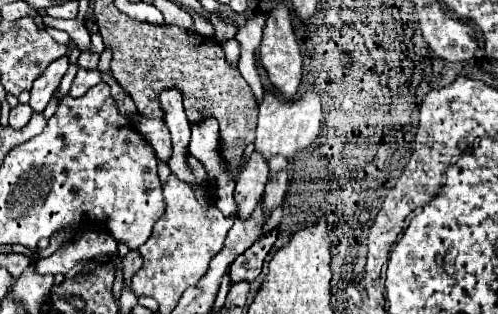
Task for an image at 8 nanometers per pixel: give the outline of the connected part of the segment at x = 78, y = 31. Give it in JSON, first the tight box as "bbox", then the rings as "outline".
{"bbox":[43,16,91,52],"outline":[[[43,16],[43,22],[45,26],[51,26],[51,28],[57,28],[57,30],[63,30],[71,36],[71,40],[77,44],[77,48],[81,52],[89,52],[91,48],[91,42],[89,42],[89,30],[85,26],[85,22],[77,22],[77,20],[63,20],[63,18],[53,18],[53,16]]]}

